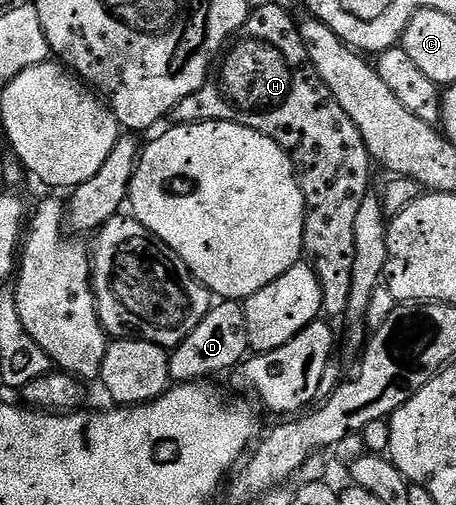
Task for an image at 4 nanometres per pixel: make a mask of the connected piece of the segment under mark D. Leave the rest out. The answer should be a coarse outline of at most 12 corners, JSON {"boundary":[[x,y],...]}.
{"boundary":[[222,300],[169,353],[169,380],[213,379],[249,352],[244,304]]}

